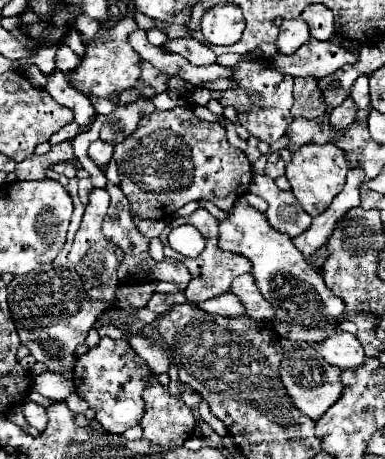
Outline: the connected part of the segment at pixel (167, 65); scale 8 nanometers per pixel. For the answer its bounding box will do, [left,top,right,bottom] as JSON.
[129,30,231,86]

